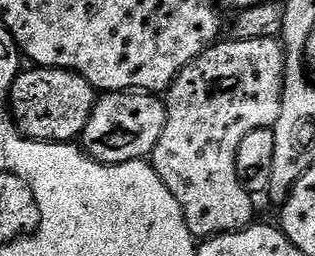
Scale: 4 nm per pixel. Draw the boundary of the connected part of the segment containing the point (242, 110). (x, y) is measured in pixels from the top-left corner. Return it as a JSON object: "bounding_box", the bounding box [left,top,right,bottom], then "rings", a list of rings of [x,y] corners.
{"bounding_box":[151,38,284,240],"rings":[[[275,38],[217,41],[208,47],[199,58],[177,76],[166,91],[166,128],[162,128],[162,140],[151,156],[152,167],[158,172],[162,184],[170,188],[170,196],[178,200],[182,216],[197,240],[216,238],[220,234],[232,234],[253,225],[253,195],[238,180],[238,144],[254,128],[275,127],[278,112],[282,112],[284,91],[284,48]]]}

